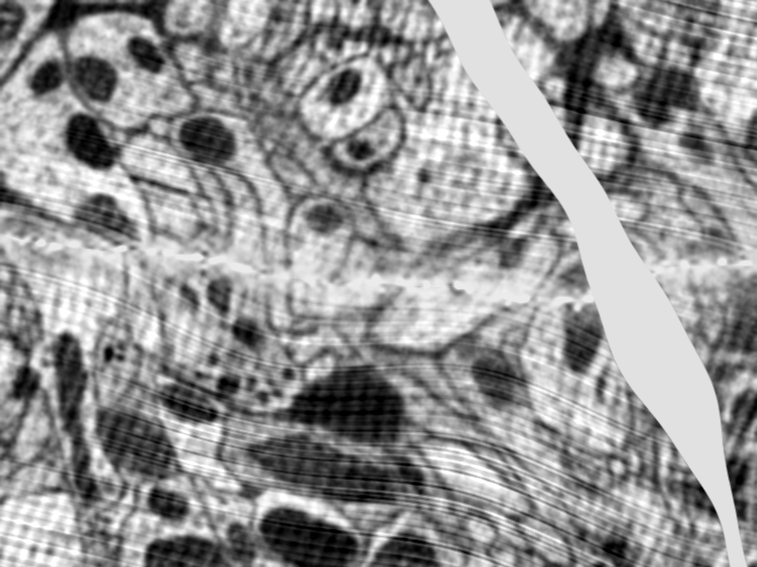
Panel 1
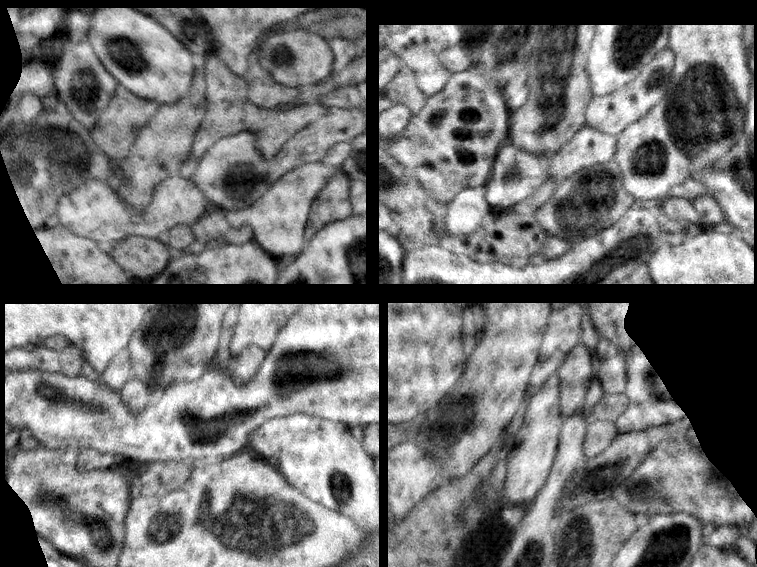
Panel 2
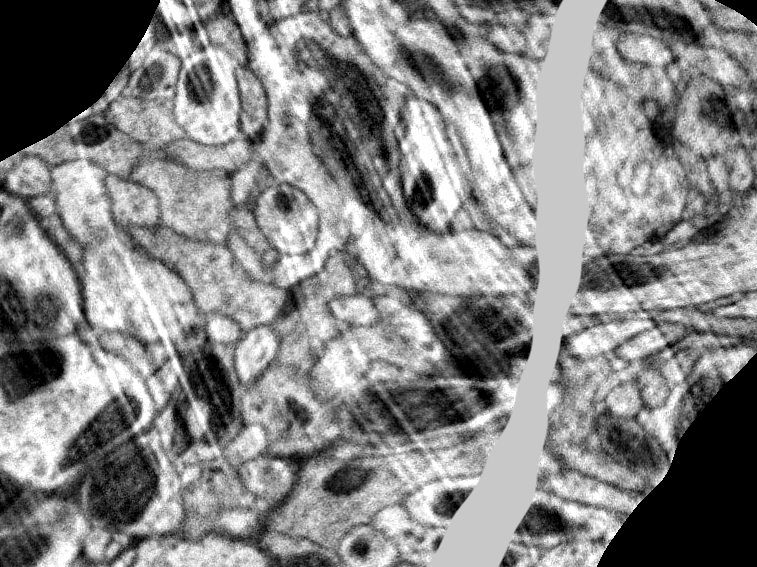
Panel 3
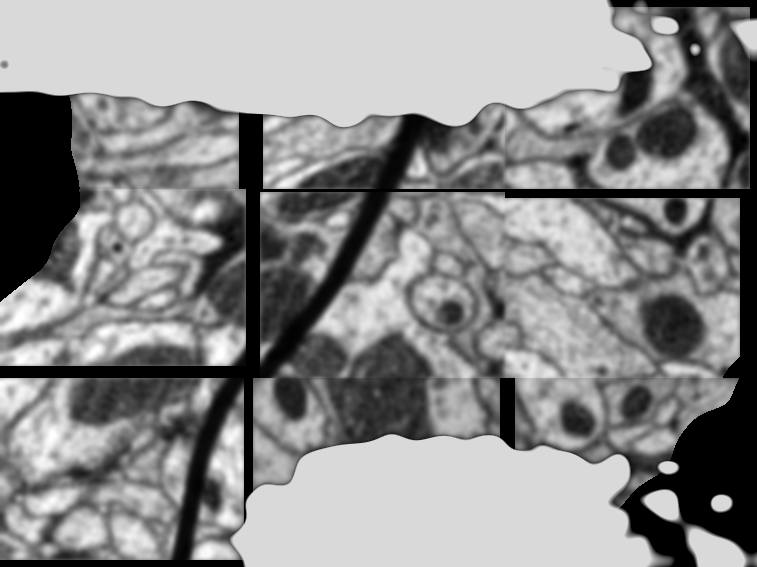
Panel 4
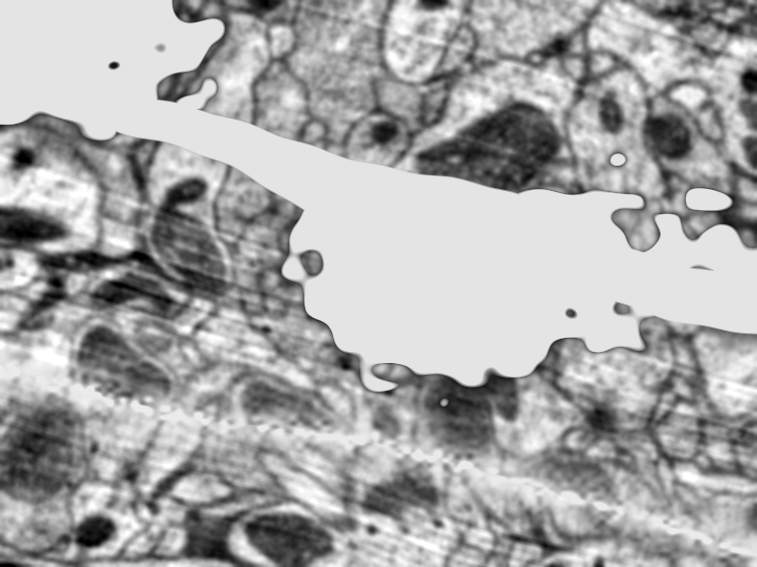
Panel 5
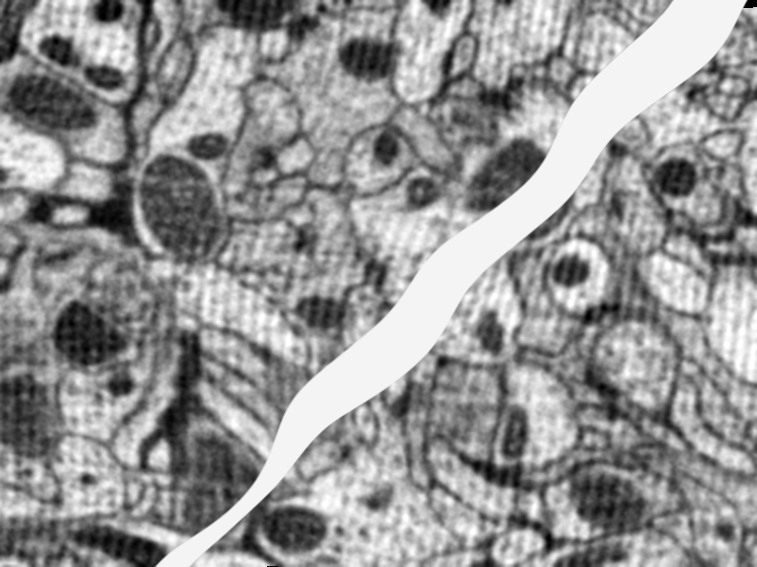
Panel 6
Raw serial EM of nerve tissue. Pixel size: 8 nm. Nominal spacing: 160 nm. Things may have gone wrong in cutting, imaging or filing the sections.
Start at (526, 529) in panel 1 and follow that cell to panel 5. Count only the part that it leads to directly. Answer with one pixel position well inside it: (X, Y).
(501, 501)

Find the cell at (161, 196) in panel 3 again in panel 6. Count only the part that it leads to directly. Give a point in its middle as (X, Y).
(343, 64)

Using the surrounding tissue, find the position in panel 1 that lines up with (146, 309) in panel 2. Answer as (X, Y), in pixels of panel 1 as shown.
(717, 123)

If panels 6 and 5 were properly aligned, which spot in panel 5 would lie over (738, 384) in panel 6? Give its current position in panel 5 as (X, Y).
(715, 395)

